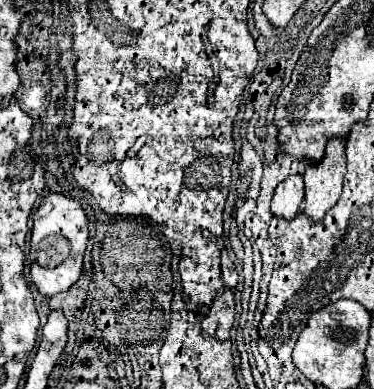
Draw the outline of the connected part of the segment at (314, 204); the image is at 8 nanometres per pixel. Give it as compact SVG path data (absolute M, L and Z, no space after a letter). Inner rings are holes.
M331 139L325 149L325 159L319 165L309 165L305 177L305 215L313 223L321 223L325 213L335 207L341 197L345 175L345 141Z

